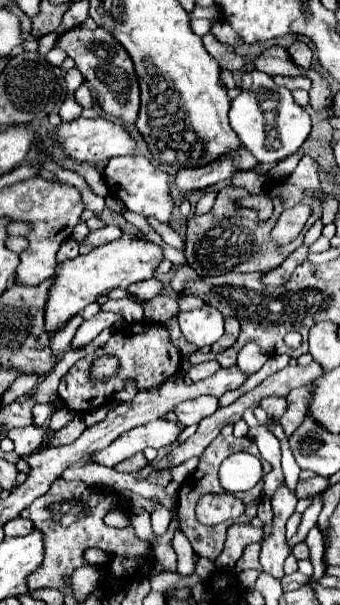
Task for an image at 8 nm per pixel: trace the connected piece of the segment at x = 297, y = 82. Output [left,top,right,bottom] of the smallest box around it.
[274,75,312,89]

